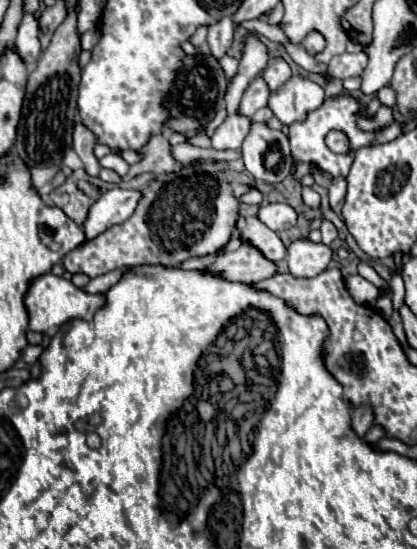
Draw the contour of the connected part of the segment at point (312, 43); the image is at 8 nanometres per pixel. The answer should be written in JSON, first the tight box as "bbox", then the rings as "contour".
{"bbox":[301,31,327,55],"contour":[[[311,31],[311,33],[307,33],[307,37],[301,41],[301,45],[305,47],[305,51],[307,51],[309,55],[317,55],[317,53],[321,53],[321,51],[327,47],[327,41],[325,41],[325,37],[323,37],[319,31]]]}

